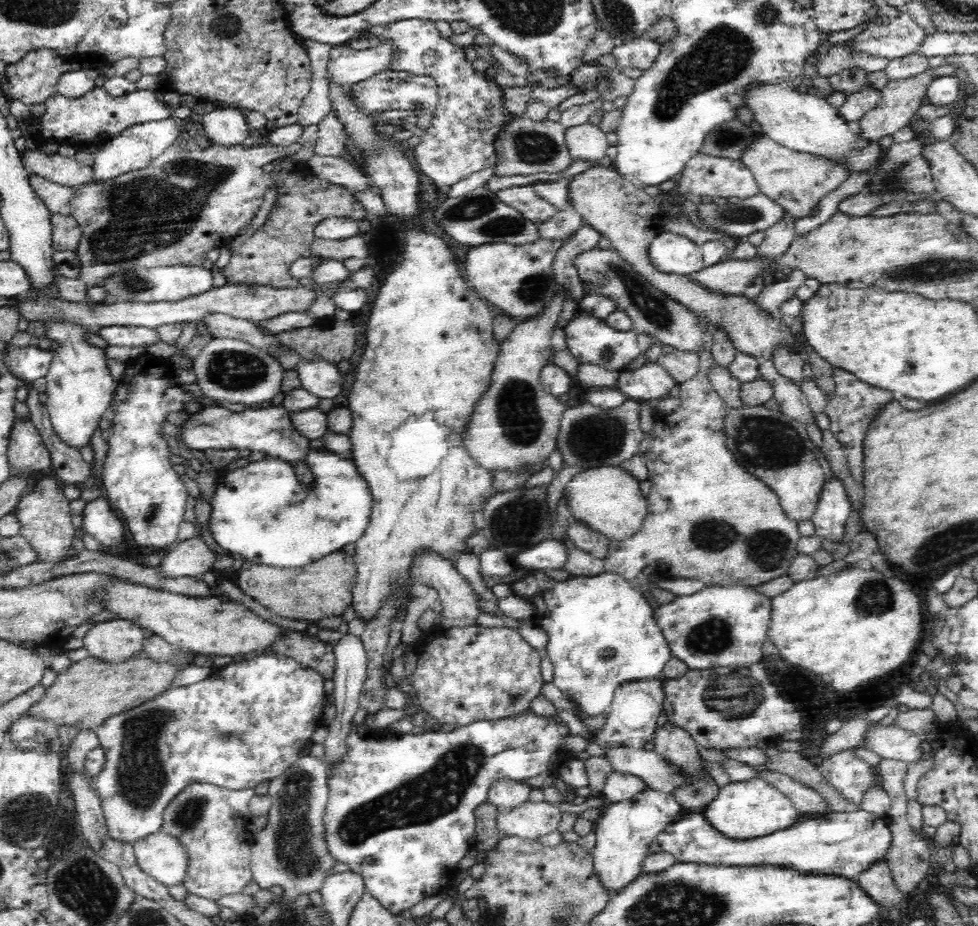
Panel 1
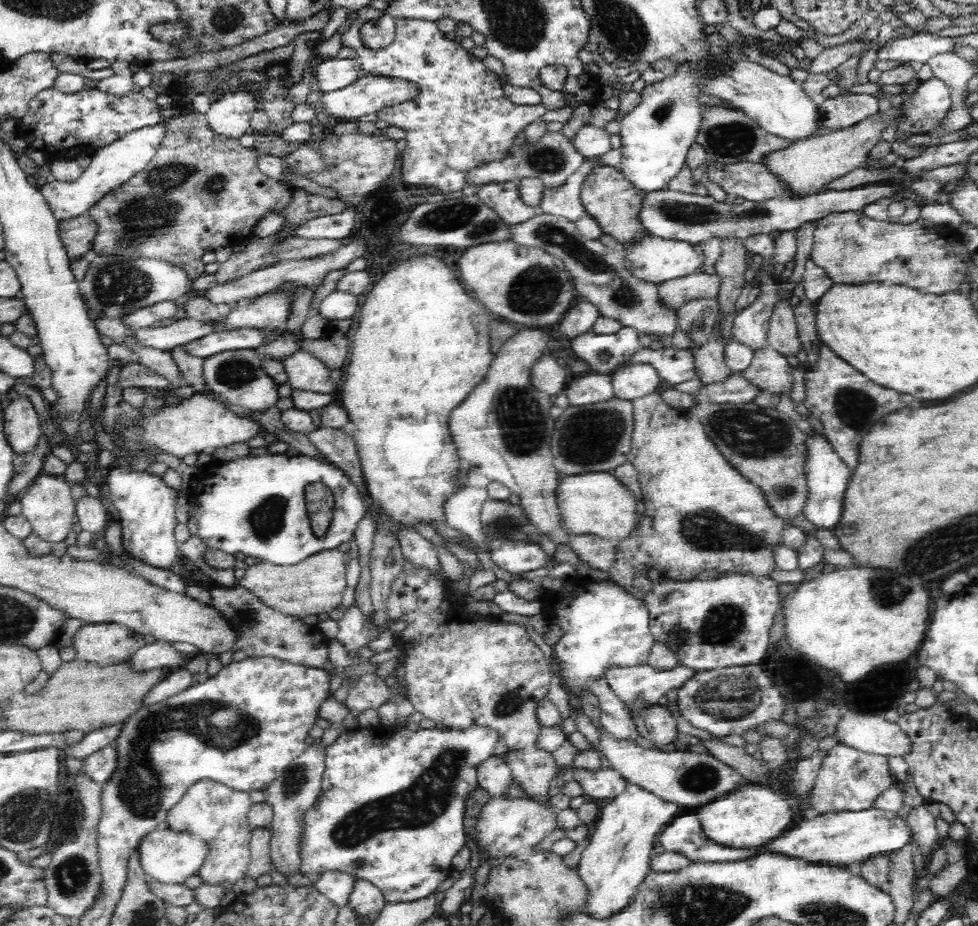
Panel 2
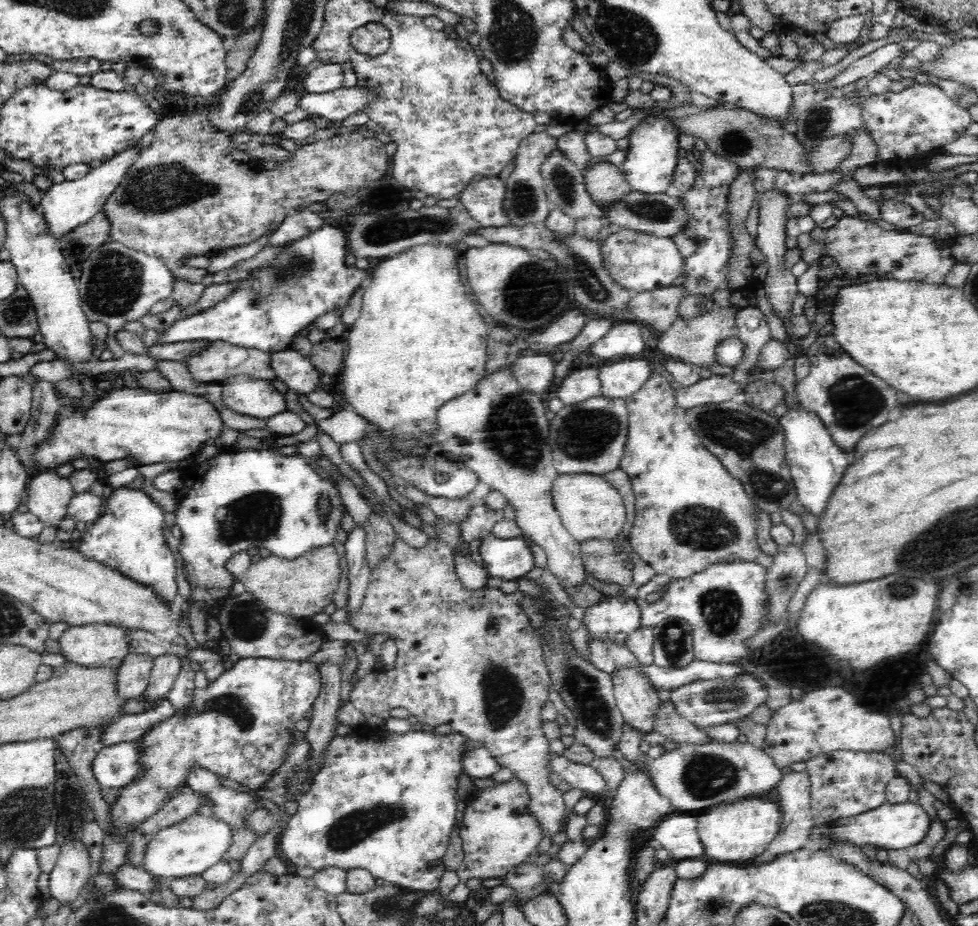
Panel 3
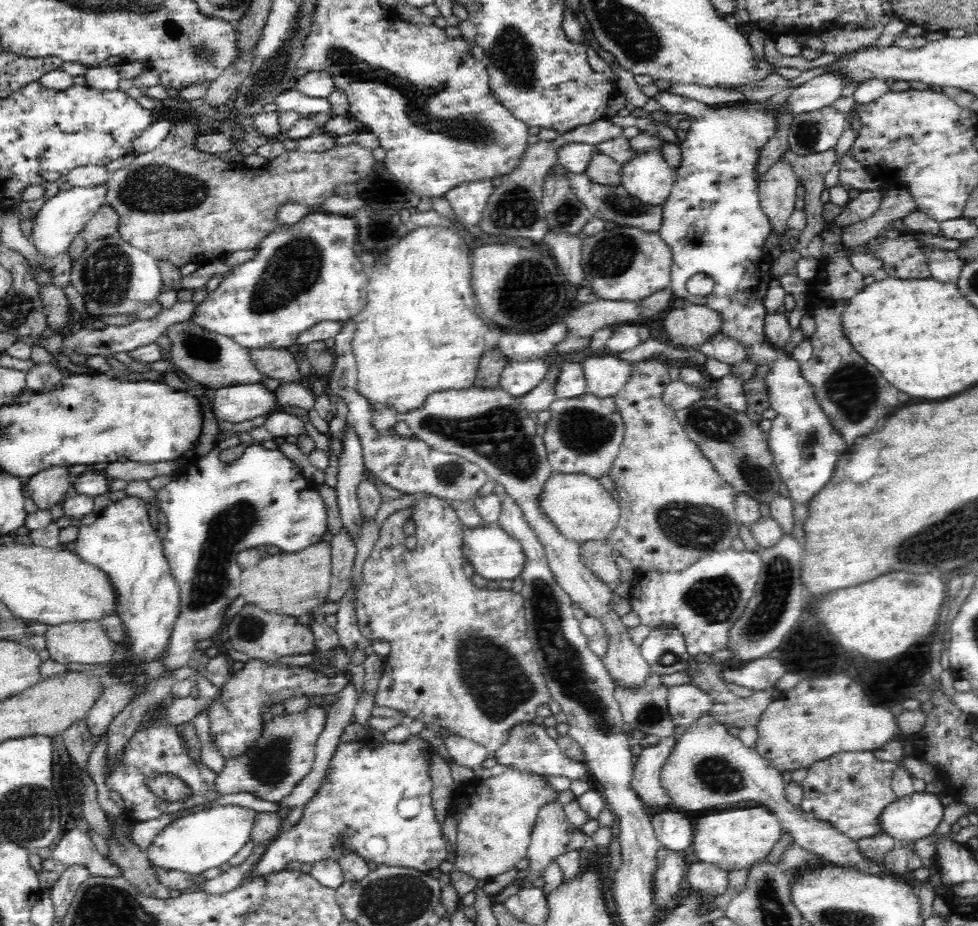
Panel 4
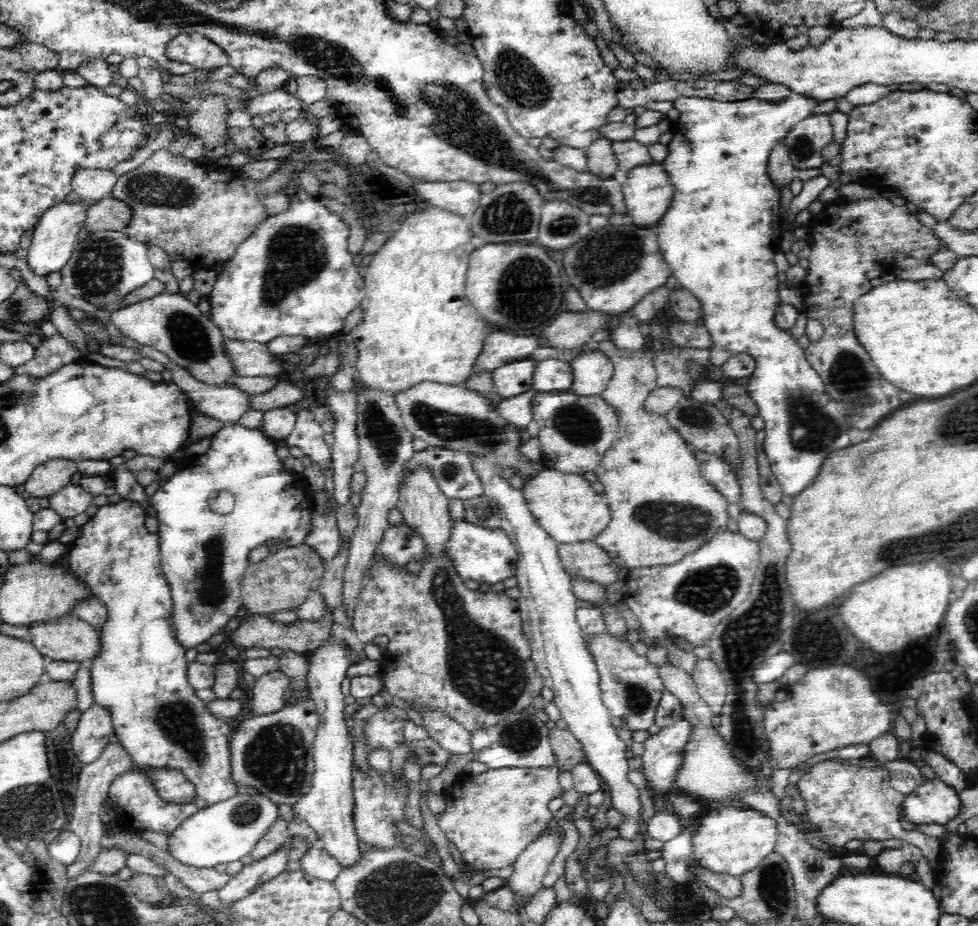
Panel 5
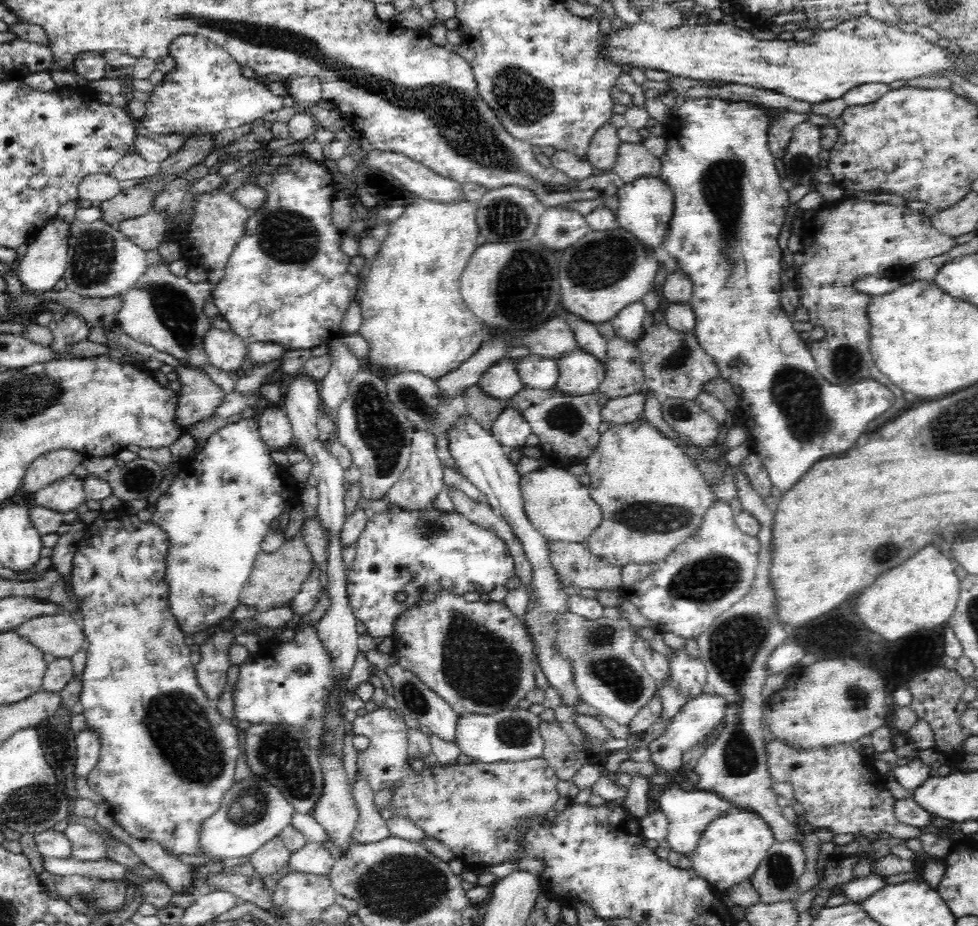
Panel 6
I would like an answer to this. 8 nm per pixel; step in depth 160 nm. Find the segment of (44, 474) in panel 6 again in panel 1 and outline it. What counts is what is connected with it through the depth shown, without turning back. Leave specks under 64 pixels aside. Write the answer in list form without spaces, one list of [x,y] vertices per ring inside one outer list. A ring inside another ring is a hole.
[[[42,478],[34,484],[32,491],[18,501],[13,511],[22,525],[20,534],[32,543],[38,553],[38,561],[43,563],[56,564],[64,561],[75,538],[76,528],[72,525],[72,515],[69,513],[70,500],[64,496],[63,485],[58,478]]]

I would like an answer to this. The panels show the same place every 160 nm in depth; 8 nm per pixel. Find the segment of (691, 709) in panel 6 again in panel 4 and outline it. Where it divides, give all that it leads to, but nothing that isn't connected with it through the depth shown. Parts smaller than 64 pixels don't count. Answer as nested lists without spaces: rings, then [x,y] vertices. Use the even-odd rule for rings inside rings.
[[[674,735],[660,737],[658,744],[642,749],[634,766],[632,787],[654,814],[657,808],[664,809],[671,802],[668,791],[662,787],[660,774],[676,742]]]

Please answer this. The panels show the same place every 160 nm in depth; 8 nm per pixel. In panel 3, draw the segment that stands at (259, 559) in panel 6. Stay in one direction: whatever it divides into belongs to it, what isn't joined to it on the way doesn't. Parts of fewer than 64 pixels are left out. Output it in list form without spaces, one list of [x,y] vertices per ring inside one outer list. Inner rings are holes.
[[[329,544],[307,550],[293,559],[268,556],[250,565],[238,578],[242,580],[246,592],[250,592],[272,612],[310,619],[333,603],[339,574],[339,556],[334,545]]]

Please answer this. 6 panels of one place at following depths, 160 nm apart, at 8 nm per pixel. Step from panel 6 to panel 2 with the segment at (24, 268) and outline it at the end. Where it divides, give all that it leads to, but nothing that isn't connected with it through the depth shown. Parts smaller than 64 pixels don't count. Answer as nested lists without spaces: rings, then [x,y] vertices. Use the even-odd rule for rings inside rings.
[[[159,123],[151,128],[128,132],[124,138],[93,153],[92,162],[76,180],[66,182],[55,179],[39,187],[53,215],[62,222],[88,214],[88,210],[96,206],[108,192],[122,186],[146,166],[157,151],[164,131],[164,124]]]

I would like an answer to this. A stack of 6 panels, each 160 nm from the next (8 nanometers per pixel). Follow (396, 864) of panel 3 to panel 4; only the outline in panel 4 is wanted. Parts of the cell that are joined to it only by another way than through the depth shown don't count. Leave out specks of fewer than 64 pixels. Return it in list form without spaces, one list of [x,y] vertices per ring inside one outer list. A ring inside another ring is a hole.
[[[418,734],[400,743],[384,741],[375,748],[369,748],[366,743],[364,739],[337,746],[317,796],[305,806],[300,821],[263,850],[241,884],[281,872],[292,861],[312,865],[320,860],[338,860],[342,852],[356,852],[367,862],[376,864],[419,868],[427,874],[446,861],[446,842],[432,806],[430,760],[434,751],[430,745]]]

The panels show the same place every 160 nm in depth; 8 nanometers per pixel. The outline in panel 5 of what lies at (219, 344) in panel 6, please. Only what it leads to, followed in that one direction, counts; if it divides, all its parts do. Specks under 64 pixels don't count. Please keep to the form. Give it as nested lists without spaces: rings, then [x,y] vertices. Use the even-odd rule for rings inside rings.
[[[224,339],[224,353],[238,377],[274,376],[282,374],[282,362],[272,357],[266,345],[253,341]]]

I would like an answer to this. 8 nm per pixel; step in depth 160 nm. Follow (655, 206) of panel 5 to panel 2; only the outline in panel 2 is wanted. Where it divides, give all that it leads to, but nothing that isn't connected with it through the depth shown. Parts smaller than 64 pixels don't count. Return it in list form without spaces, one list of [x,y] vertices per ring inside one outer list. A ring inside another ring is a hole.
[[[677,66],[672,76],[666,76],[658,84],[647,84],[639,93],[639,104],[622,118],[619,134],[621,136],[621,161],[618,165],[620,172],[637,188],[645,193],[666,189],[670,179],[685,165],[687,152],[695,141],[697,132],[702,126],[702,102],[698,96],[697,84],[701,74],[693,74],[687,66]]]

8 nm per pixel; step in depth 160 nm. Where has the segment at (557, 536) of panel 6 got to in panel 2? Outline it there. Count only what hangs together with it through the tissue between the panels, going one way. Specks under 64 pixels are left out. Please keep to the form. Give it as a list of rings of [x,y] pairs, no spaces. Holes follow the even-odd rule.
[[[611,472],[564,475],[556,494],[564,526],[572,536],[593,535],[616,543],[636,528],[636,501]]]

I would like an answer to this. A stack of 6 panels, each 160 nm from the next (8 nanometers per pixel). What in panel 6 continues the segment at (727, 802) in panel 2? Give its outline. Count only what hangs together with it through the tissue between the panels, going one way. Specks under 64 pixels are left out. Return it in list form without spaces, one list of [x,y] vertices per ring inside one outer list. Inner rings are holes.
[[[735,806],[728,815],[717,818],[704,830],[697,848],[689,856],[691,869],[718,893],[727,895],[734,886],[753,878],[773,842],[772,830],[762,817]]]

